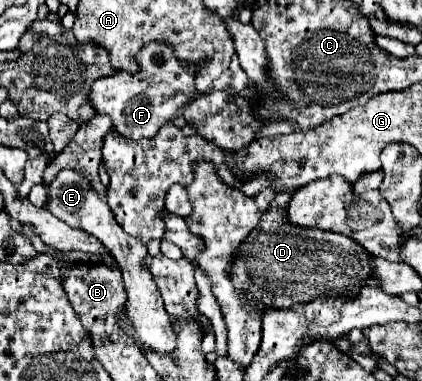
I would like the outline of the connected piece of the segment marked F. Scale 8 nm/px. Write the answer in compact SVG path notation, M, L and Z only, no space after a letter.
M148 42L138 52L136 64L140 68L136 74L116 70L114 76L106 76L94 82L90 92L90 100L94 102L96 110L110 116L114 128L130 140L154 138L154 134L158 134L158 130L166 122L174 120L178 110L184 108L198 94L194 84L198 64L178 60L170 44Z

